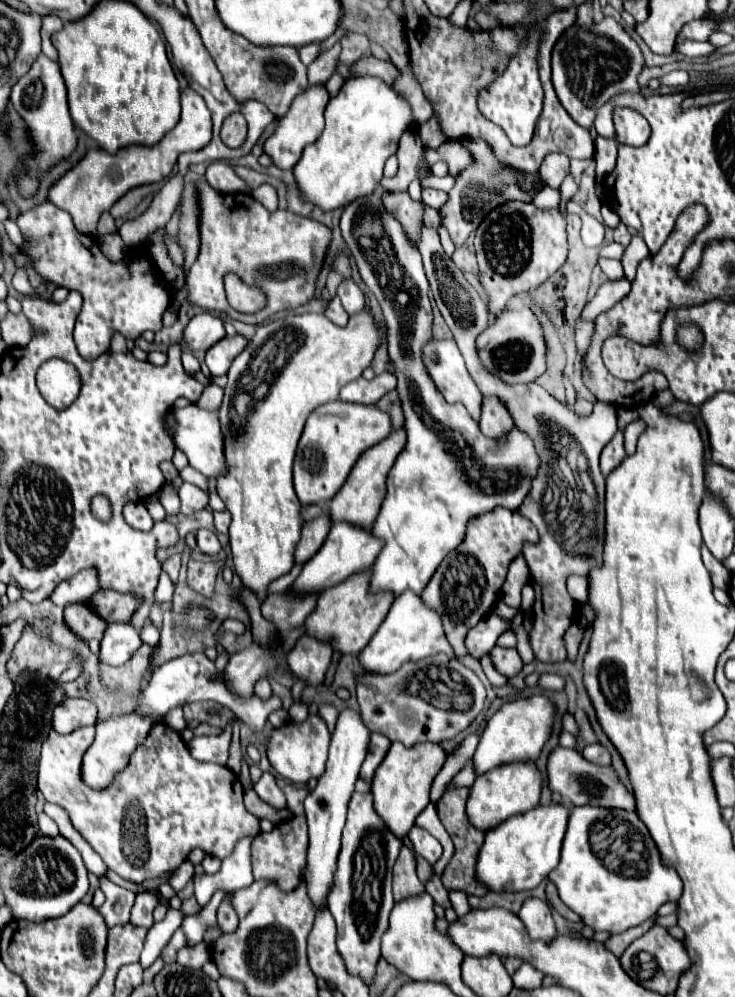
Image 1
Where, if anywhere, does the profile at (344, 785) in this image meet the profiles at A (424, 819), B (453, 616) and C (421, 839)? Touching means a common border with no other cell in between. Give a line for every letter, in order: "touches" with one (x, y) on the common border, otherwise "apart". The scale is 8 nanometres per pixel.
A: apart
B: apart
C: apart

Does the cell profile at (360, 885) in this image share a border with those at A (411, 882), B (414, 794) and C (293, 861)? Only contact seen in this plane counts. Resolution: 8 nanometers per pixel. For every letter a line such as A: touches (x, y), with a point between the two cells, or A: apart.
A: touches (392, 874)
B: touches (382, 819)
C: apart

